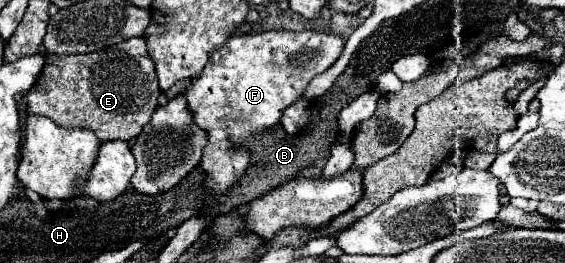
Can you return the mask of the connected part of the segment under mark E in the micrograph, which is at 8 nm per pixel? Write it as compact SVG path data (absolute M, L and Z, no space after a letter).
M134 37L106 51L86 55L46 55L44 69L28 93L28 115L50 117L64 129L68 127L90 129L100 143L132 141L142 133L142 127L150 121L154 109L158 107L158 97L160 87L154 61L146 53L146 41L142 37Z

